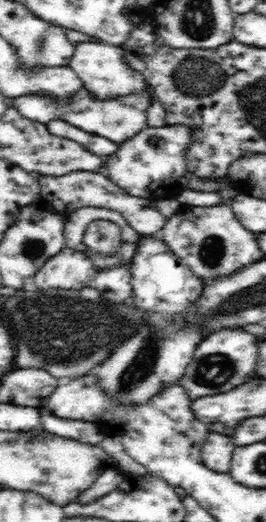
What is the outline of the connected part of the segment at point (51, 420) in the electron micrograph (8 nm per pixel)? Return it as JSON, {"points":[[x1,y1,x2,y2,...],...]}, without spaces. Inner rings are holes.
{"points":[[45,406,39,409,43,416,41,428,49,434,65,436,65,438,72,438,83,444,90,445,99,445,107,436,101,431,97,423,73,419,58,419,57,416,49,415,49,413,45,412]]}

